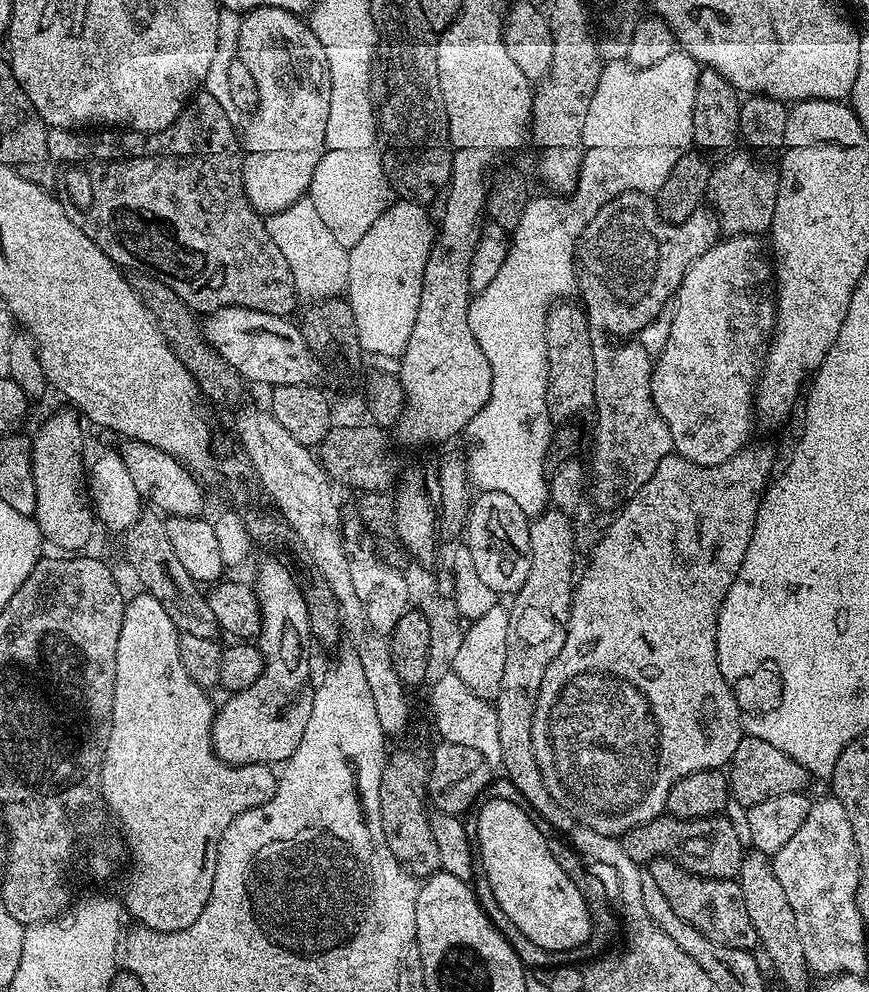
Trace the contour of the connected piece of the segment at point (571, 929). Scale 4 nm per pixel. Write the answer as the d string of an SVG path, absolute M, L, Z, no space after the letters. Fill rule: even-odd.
M488 798L479 808L476 832L474 828L478 860L508 919L530 941L546 951L568 954L579 944L587 945L592 935L592 915L588 904L578 892L578 887L570 882L561 866L554 862L553 855L546 850L544 832L536 829L535 822L531 820L533 817L518 810L514 802L505 800Z

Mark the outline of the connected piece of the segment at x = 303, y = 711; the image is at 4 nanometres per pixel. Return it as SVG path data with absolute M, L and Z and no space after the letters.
M265 666L261 676L248 689L233 692L227 697L224 705L219 705L212 722L212 750L216 757L226 764L268 764L272 760L286 762L294 754L298 742L302 742L302 734L306 730L306 722L310 722L311 699L300 692L287 692L278 679L272 677L271 667Z

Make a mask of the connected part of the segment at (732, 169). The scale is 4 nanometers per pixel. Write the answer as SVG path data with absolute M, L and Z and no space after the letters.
M747 151L735 152L725 155L721 159L725 160L711 169L711 185L707 191L707 199L712 199L711 207L722 217L722 228L725 233L767 233L772 227L774 206L778 202L780 173L775 167L767 168L766 165L759 164L756 161L759 159Z

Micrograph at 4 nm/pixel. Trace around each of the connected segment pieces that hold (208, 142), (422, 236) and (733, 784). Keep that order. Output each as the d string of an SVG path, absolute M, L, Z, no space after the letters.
M200 90L184 106L184 111L173 124L166 126L161 132L134 132L131 130L88 130L81 134L76 130L52 128L48 133L48 149L52 163L56 165L56 183L59 191L64 191L66 211L72 221L80 227L100 249L118 266L124 266L128 256L132 260L141 260L149 264L153 273L159 274L182 298L185 304L193 310L215 310L217 308L249 308L266 314L274 314L285 318L293 314L292 307L298 304L294 274L290 274L290 262L278 250L274 238L270 238L270 230L265 217L256 211L255 206L244 189L244 174L242 171L242 144L236 140L236 128L233 117L226 114L222 102L214 98L214 94Z
M401 200L394 205L392 203L384 210L384 212L375 220L373 226L367 230L366 234L362 236L360 242L356 243L348 251L347 262L347 282L348 287L346 289L346 298L354 310L355 321L358 322L358 338L360 339L361 349L365 353L373 352L376 356L393 356L393 358L399 357L403 353L406 342L410 338L410 330L414 330L414 319L417 318L418 304L421 302L422 292L422 274L425 273L426 258L429 257L429 252L432 249L432 244L435 240L436 228L435 225L430 222L430 218L425 208L421 203L413 200Z
M755 734L741 735L738 750L734 750L732 759L727 761L726 775L728 777L728 790L731 799L738 801L744 808L753 808L758 802L766 802L766 798L774 798L778 794L787 792L804 792L804 783L810 780L807 768L790 758L778 746L770 746Z

